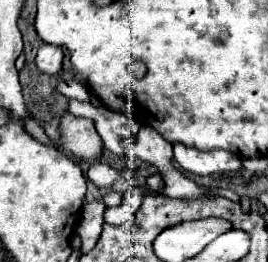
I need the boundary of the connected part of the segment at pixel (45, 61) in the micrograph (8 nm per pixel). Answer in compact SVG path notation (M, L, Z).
M41 44L39 54L35 58L35 64L41 72L45 74L57 74L61 70L61 62L63 62L63 50L59 46L53 44Z

